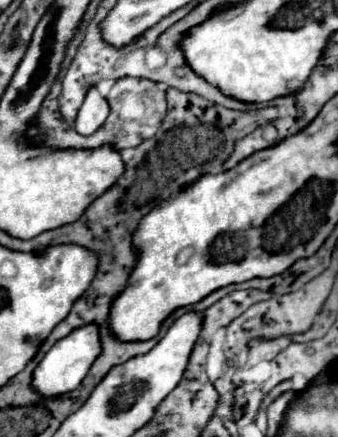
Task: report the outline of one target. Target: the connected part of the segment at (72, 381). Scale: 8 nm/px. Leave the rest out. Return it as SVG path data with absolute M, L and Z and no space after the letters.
M85 325L85 327L71 331L67 337L59 339L49 349L49 353L37 363L37 367L33 371L31 389L45 399L59 397L59 393L69 393L71 389L77 389L99 353L101 353L101 343L99 343L97 325Z

